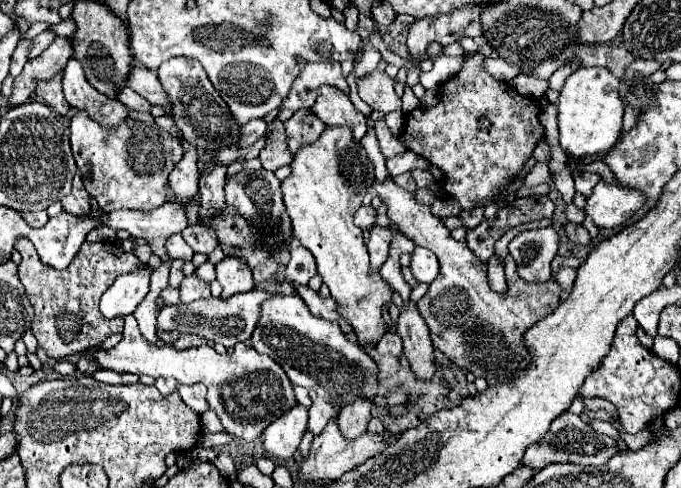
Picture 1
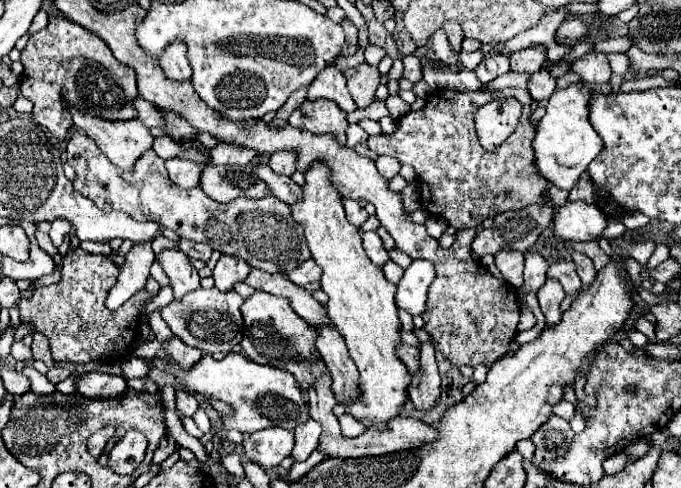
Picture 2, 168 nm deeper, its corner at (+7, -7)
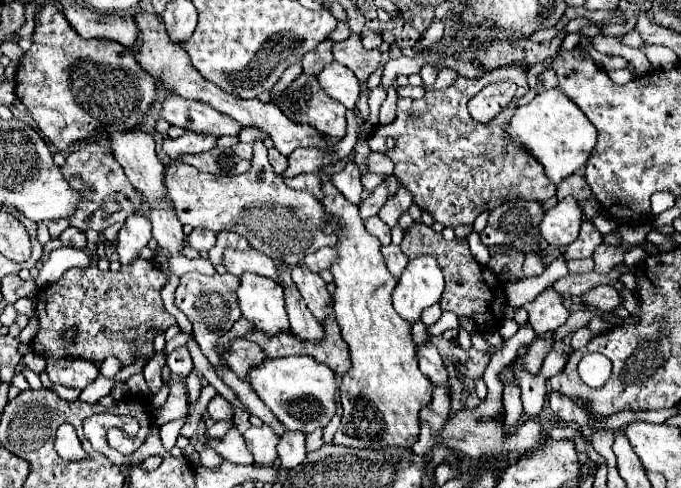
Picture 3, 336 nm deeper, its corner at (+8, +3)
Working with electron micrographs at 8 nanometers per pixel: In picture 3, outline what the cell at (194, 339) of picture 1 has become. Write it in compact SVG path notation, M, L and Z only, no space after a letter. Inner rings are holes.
M180 346L168 354L168 368L172 370L172 374L178 374L178 376L188 376L192 372L194 366L188 346Z

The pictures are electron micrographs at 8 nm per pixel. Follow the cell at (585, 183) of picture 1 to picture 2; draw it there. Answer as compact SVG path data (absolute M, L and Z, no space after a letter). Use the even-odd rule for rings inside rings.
M579 178L577 184L571 188L569 192L569 200L583 200L587 204L595 204L595 196L593 196L593 184L587 178Z

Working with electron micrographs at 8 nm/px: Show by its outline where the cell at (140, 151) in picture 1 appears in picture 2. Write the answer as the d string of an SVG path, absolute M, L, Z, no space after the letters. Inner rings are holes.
M75 130L67 142L67 162L75 170L73 188L105 212L119 210L133 220L157 222L163 228L175 230L179 238L209 242L213 250L243 258L249 266L267 272L291 272L303 264L303 260L311 258L303 226L295 222L291 208L273 194L259 200L239 196L227 204L219 204L201 190L181 190L175 186L163 164L165 160L161 160L155 150L145 152L131 172L123 172L99 152L97 144L85 132L79 130Z

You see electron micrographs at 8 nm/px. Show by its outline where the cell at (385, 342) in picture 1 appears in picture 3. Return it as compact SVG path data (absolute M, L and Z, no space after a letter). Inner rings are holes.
M430 340L424 342L424 344L418 344L416 358L418 358L418 364L420 364L422 374L426 374L436 384L446 384L448 386L446 368L444 368L444 364L442 364L442 360L438 356L436 346Z

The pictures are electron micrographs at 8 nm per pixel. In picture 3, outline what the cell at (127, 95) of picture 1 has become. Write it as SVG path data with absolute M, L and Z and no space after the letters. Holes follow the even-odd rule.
M168 96L162 102L160 118L170 122L172 126L180 126L198 134L214 134L214 136L238 136L242 126L224 114L218 114L210 106L194 100L186 100L182 96Z

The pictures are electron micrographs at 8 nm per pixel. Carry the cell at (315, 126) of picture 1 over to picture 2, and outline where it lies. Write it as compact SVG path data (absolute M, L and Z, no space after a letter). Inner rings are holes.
M275 152L275 154L271 154L269 166L273 168L275 174L291 176L295 172L295 160L297 160L297 156L293 152Z

